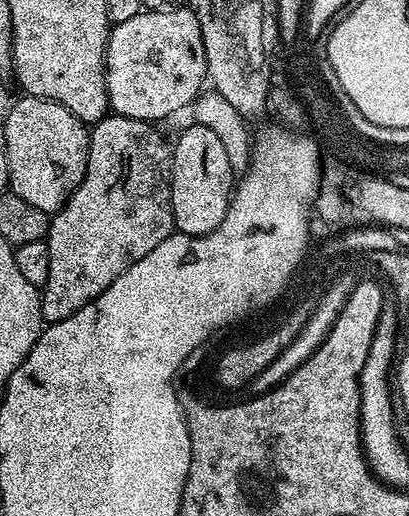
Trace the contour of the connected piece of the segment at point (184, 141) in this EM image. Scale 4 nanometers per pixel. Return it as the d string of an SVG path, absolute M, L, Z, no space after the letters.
M189 124L171 149L173 166L169 170L169 191L174 227L182 234L194 236L219 228L235 189L235 175L219 136L215 136L211 128Z

